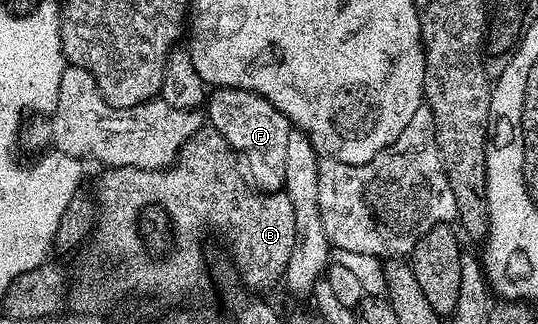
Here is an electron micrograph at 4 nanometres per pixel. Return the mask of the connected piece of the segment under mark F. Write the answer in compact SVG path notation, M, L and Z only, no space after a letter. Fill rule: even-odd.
M241 88L212 89L205 103L205 118L213 129L217 132L221 132L221 136L225 136L227 143L229 143L235 150L235 153L239 155L242 165L249 175L250 181L254 183L260 191L279 192L284 189L285 159L287 146L289 145L289 132L293 127L289 119L287 119L280 110L275 108L273 104L269 104L269 100L265 100L265 96L261 96L257 92L242 90Z

